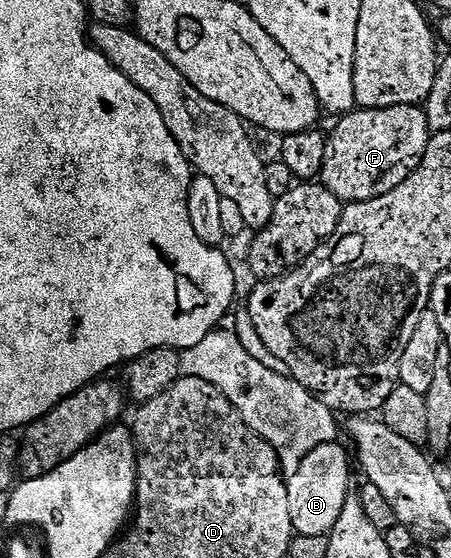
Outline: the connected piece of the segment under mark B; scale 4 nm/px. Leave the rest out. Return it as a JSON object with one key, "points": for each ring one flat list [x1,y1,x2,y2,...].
{"points":[[334,442,311,450,311,454,307,454,307,458,303,458,299,470,295,470,295,474,288,477,287,506,291,506,291,522,294,533,298,536,306,536,307,534,329,536,335,522,339,522,339,514,343,514,343,506,351,494,351,488,349,488,349,460,351,464,351,456,350,453,348,456,339,445,340,443]]}

